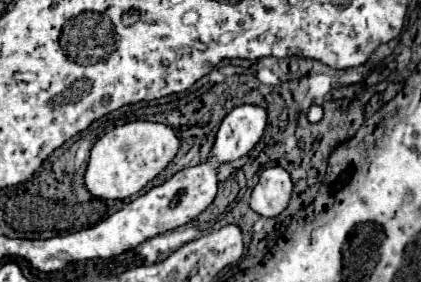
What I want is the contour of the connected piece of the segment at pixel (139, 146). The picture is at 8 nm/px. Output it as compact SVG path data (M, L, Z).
M132 121L96 141L84 173L84 187L98 199L126 199L142 191L178 155L180 139L172 127L152 121Z

